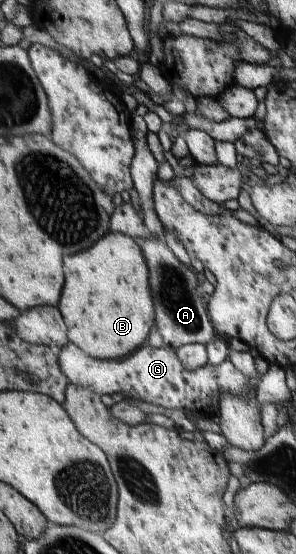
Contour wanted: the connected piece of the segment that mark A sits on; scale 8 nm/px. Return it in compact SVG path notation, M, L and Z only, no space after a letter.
M153 236L137 239L145 249L145 257L149 257L149 265L153 265L153 297L157 297L157 327L164 337L165 344L175 349L185 344L208 344L217 336L216 327L208 311L208 298L199 295L197 287L202 278L191 267L181 263L163 240Z

